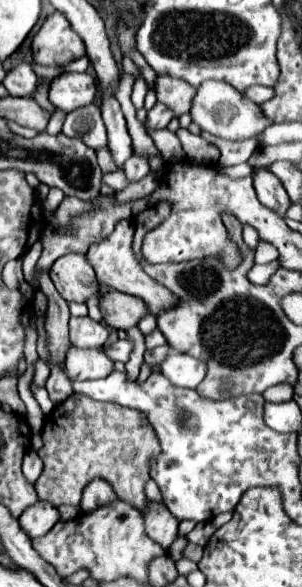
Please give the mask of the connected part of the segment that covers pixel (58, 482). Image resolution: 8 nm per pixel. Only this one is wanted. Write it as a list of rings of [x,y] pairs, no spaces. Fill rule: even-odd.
[[[74,392],[46,416],[42,438],[44,446],[38,454],[44,462],[44,472],[34,484],[40,500],[56,506],[78,506],[82,488],[94,476],[102,476],[112,484],[118,498],[138,510],[146,506],[144,484],[150,480],[150,460],[158,456],[158,438],[140,412],[112,402],[96,402]]]

